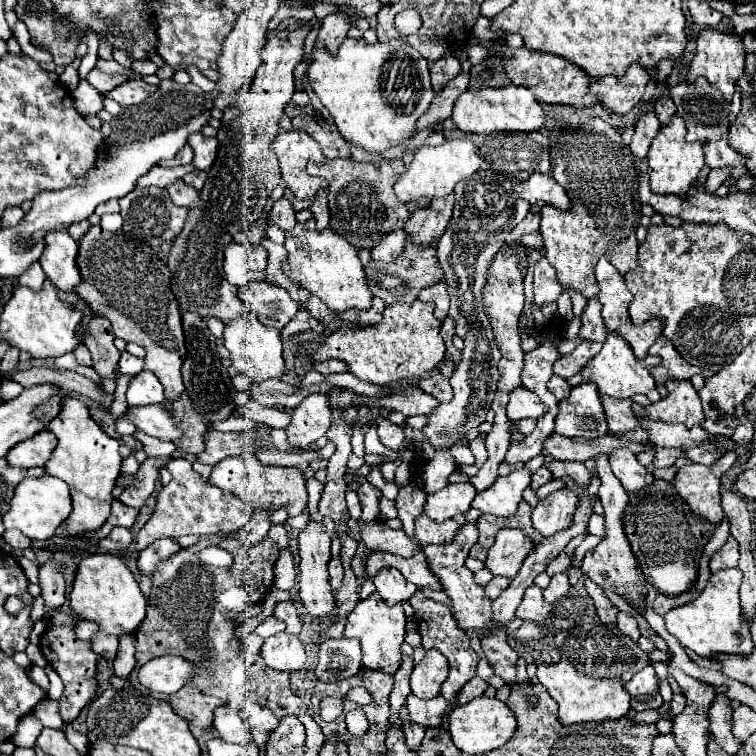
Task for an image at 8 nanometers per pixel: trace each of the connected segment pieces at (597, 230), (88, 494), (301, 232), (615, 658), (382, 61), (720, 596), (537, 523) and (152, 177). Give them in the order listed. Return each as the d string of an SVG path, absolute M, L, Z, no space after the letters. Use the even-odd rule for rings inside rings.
M602 118L590 120L586 128L554 128L542 130L544 134L550 134L550 154L552 154L552 176L556 182L566 190L568 198L572 200L572 206L568 210L558 208L542 208L542 222L540 222L540 234L544 240L544 256L548 262L556 268L556 276L562 282L562 286L570 286L576 292L580 292L584 298L592 298L599 292L598 282L594 276L594 266L600 256L606 256L620 274L626 274L626 270L632 270L638 266L636 250L636 228L640 226L642 218L642 204L638 198L638 158L630 152L630 146L622 144L622 134L604 122Z
M60 396L60 412L46 424L58 438L50 460L46 462L46 472L62 478L72 492L72 514L68 518L70 536L80 536L84 530L98 530L110 516L112 488L120 474L122 456L118 452L118 440L110 438L90 416L86 404L72 396Z
M313 218L305 223L297 223L286 232L284 248L288 250L286 270L290 278L304 286L310 294L324 300L332 312L344 312L350 308L366 310L372 306L372 294L366 286L364 268L356 248L344 242L344 238L340 238L332 228L318 232Z
M580 624L572 630L552 630L548 628L548 638L544 638L544 656L532 656L538 666L538 680L548 690L548 694L558 702L558 718L564 724L582 724L582 722L604 722L618 720L626 716L630 710L630 694L624 690L624 682L632 678L632 674L640 672L650 664L648 654L644 652L632 638L628 638L616 624Z
M346 37L336 54L326 48L316 48L314 60L308 68L308 84L334 116L336 130L342 134L342 138L356 146L362 146L368 152L382 152L408 138L408 134L414 130L416 120L428 110L434 98L428 60L422 58L422 54L404 40L368 44L364 38L354 40Z
M738 568L720 570L710 576L706 588L700 592L700 596L684 606L672 608L664 620L670 634L678 638L678 642L684 648L694 650L698 656L712 656L714 652L724 654L748 654L754 650L754 642L750 638L748 626L742 624L742 608L740 608L740 590L742 574Z
M570 486L554 490L552 494L540 500L532 510L534 528L540 530L542 536L552 536L558 530L568 528L572 524L576 504L578 504L578 494L570 490Z
M192 164L176 166L176 168L154 166L152 170L148 170L148 174L144 174L144 176L138 180L138 186L140 186L140 188L146 188L146 186L160 186L160 188L166 188L166 186L170 186L172 182L184 178L184 176L190 174L190 172L194 172L194 166L192 166Z

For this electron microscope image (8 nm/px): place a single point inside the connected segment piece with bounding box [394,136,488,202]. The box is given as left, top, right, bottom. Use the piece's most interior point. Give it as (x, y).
(434, 171)

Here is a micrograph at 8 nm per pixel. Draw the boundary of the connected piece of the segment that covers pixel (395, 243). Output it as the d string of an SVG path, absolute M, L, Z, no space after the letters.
M392 230L392 232L388 232L382 238L382 242L370 250L370 256L376 262L394 262L398 258L400 250L404 248L404 236L406 236L404 230Z

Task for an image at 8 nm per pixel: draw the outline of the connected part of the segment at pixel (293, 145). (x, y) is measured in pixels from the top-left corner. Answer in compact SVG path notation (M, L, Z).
M282 130L272 142L272 148L280 162L282 180L298 200L314 198L318 190L326 188L324 178L306 174L309 161L320 166L326 160L320 144L310 134L300 130Z

